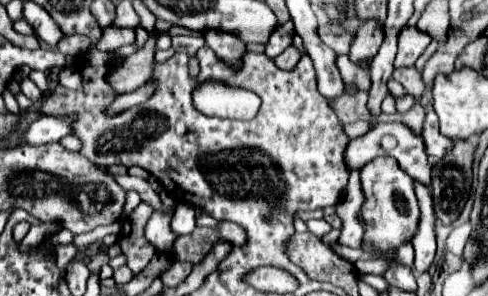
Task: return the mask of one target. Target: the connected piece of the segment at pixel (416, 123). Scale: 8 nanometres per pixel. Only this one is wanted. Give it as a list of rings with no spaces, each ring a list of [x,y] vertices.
[[[416,103],[408,113],[404,113],[402,115],[402,123],[406,123],[410,129],[414,129],[414,131],[418,131],[420,127],[422,127],[422,123],[424,123],[424,109],[422,109],[422,105],[420,103]]]

